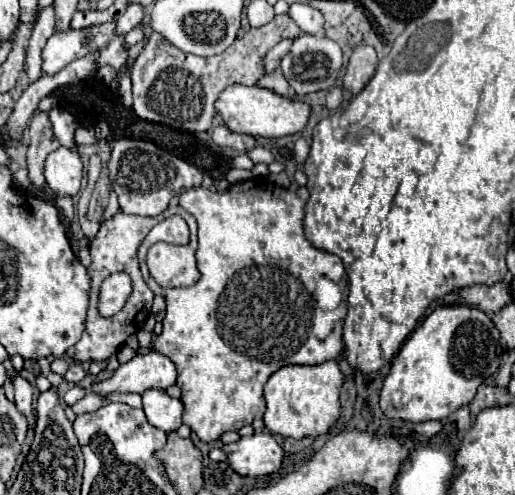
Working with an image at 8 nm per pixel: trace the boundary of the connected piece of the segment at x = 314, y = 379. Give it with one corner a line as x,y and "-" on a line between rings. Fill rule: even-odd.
336,360
314,366
282,366
270,376
264,386
266,396
266,414
264,424
272,434
284,438
304,438
304,436
322,436
326,434
336,420
340,418
340,390
344,384
344,374

